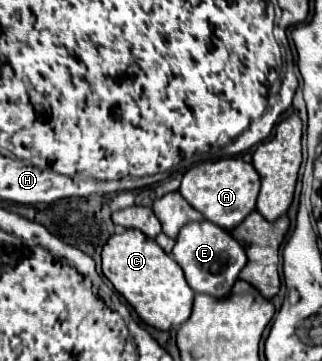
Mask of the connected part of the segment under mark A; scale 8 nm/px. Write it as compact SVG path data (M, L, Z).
M241 158L211 160L211 162L203 162L189 168L183 174L179 192L195 210L199 210L205 216L205 220L225 230L233 230L255 208L257 194L259 194L259 174L253 168L253 164Z

